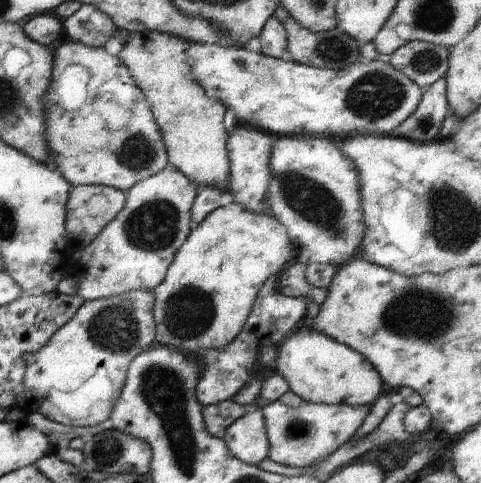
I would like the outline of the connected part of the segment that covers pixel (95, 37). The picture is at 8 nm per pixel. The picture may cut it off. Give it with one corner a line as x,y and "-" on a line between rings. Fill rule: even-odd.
82,5
72,16
63,20
64,37
92,48
104,48
118,31
108,14
92,5

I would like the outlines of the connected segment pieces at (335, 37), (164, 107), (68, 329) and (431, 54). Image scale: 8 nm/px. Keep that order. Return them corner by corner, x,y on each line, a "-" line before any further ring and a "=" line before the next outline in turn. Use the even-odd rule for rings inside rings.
282,5
276,8
273,15
284,25
288,41
288,48
286,50
288,50
288,54
290,54
290,58
294,62
330,70
345,69
346,66
360,62
360,50
364,43
358,42
344,31
336,28
330,32
313,33
311,30
306,30
306,28
300,26
300,23
296,22
296,19
293,19
=
134,32
127,36
118,56
129,67
134,84
148,101
166,146
169,163
192,182
202,187
220,187
228,193
228,133
222,124
227,109
216,98
210,98
204,86
192,76
186,58
188,46
188,40
178,38
176,34
=
153,291
128,292
122,294
120,300
122,304
114,304
114,306
110,304
110,298
84,302
72,320
56,330
46,346
36,353
25,355
26,372
23,380
24,403
22,405
25,412
40,413
54,422
74,427
93,427
104,421
108,422
112,408
123,392
124,381
132,359
156,343
-
102,366
104,374
108,375
114,386
114,394
108,400
98,400
98,404
92,404
84,420
68,420
68,416
64,416
60,408
50,402
48,398
50,390
54,388
60,392
72,392
90,378
94,378
96,374
102,374
100,370
=
424,41
407,42
394,54
380,55
379,58
400,70
423,90
444,77
449,67
449,49

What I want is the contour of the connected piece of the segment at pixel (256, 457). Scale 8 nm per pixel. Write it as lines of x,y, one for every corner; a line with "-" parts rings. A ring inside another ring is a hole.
259,407
236,419
221,439
230,454
246,464
255,466
269,457
269,440

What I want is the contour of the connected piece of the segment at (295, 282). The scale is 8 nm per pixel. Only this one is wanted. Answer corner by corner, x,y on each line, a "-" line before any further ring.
296,262
283,271
280,290
287,297
296,297
312,300
316,304
322,304
326,300
326,290
316,290
306,280
306,265

